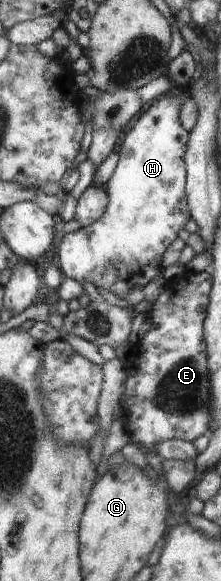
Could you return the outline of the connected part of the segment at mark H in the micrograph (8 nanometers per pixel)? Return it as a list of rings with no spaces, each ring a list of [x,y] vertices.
[[[181,89],[160,97],[152,103],[146,113],[134,123],[134,127],[124,135],[122,149],[120,149],[116,170],[105,184],[111,199],[106,215],[92,226],[82,228],[75,233],[66,233],[58,251],[61,272],[75,281],[90,281],[94,283],[103,296],[118,293],[126,297],[133,287],[144,288],[158,273],[162,263],[162,253],[176,241],[178,229],[184,227],[190,218],[186,203],[186,171],[185,147],[188,145],[189,133],[180,122],[181,105],[179,97]]]

